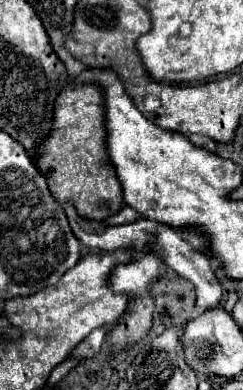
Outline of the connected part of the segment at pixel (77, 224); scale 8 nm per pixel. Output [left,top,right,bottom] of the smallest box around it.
[65,204,223,312]

